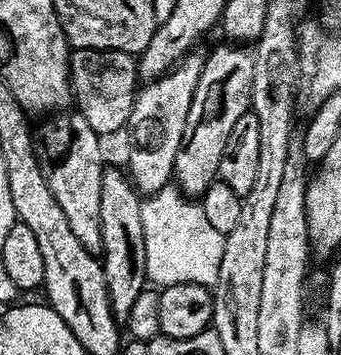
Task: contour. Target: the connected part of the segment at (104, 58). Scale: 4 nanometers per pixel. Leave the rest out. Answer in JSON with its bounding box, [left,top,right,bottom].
[70,50,138,136]

